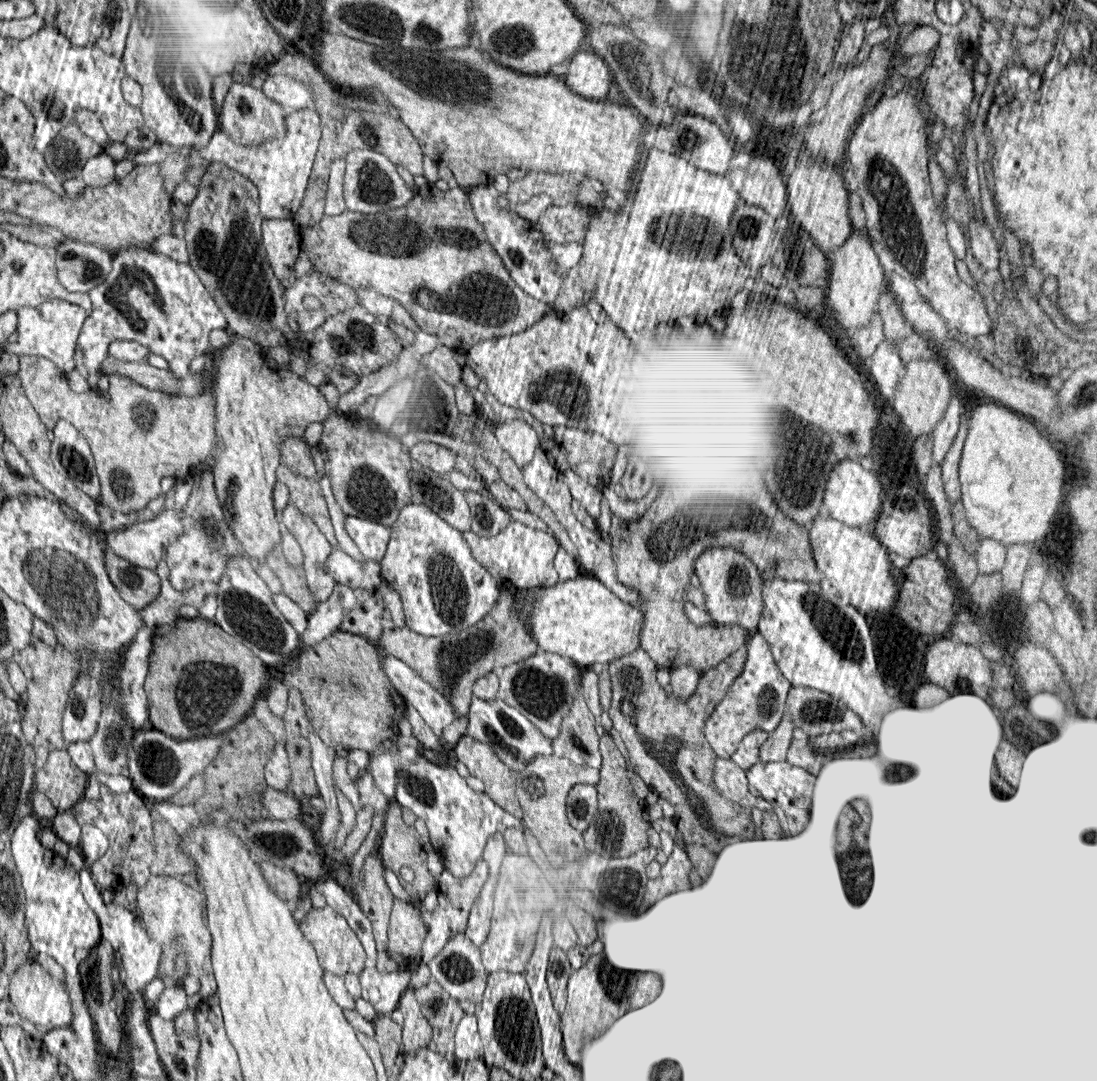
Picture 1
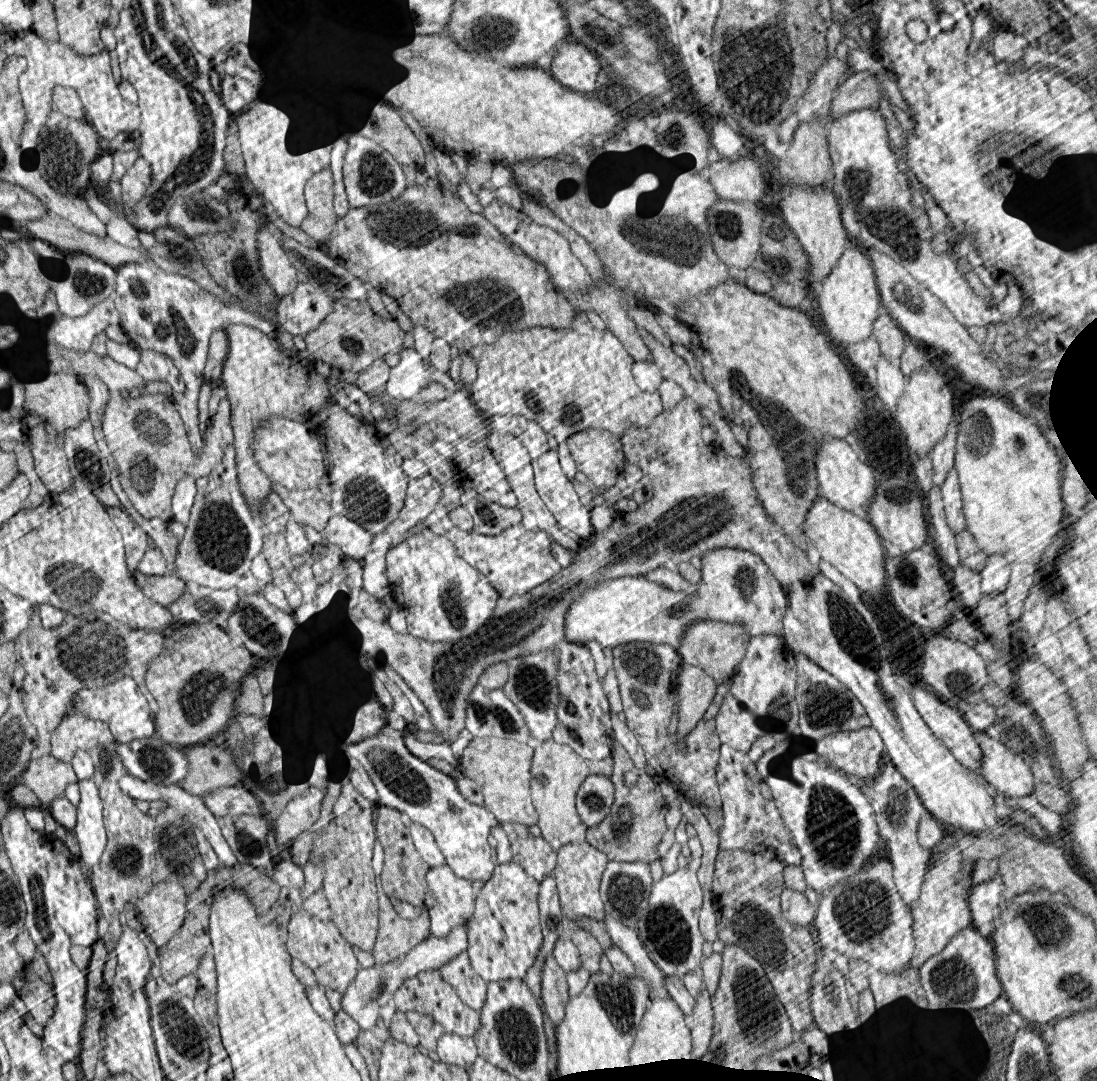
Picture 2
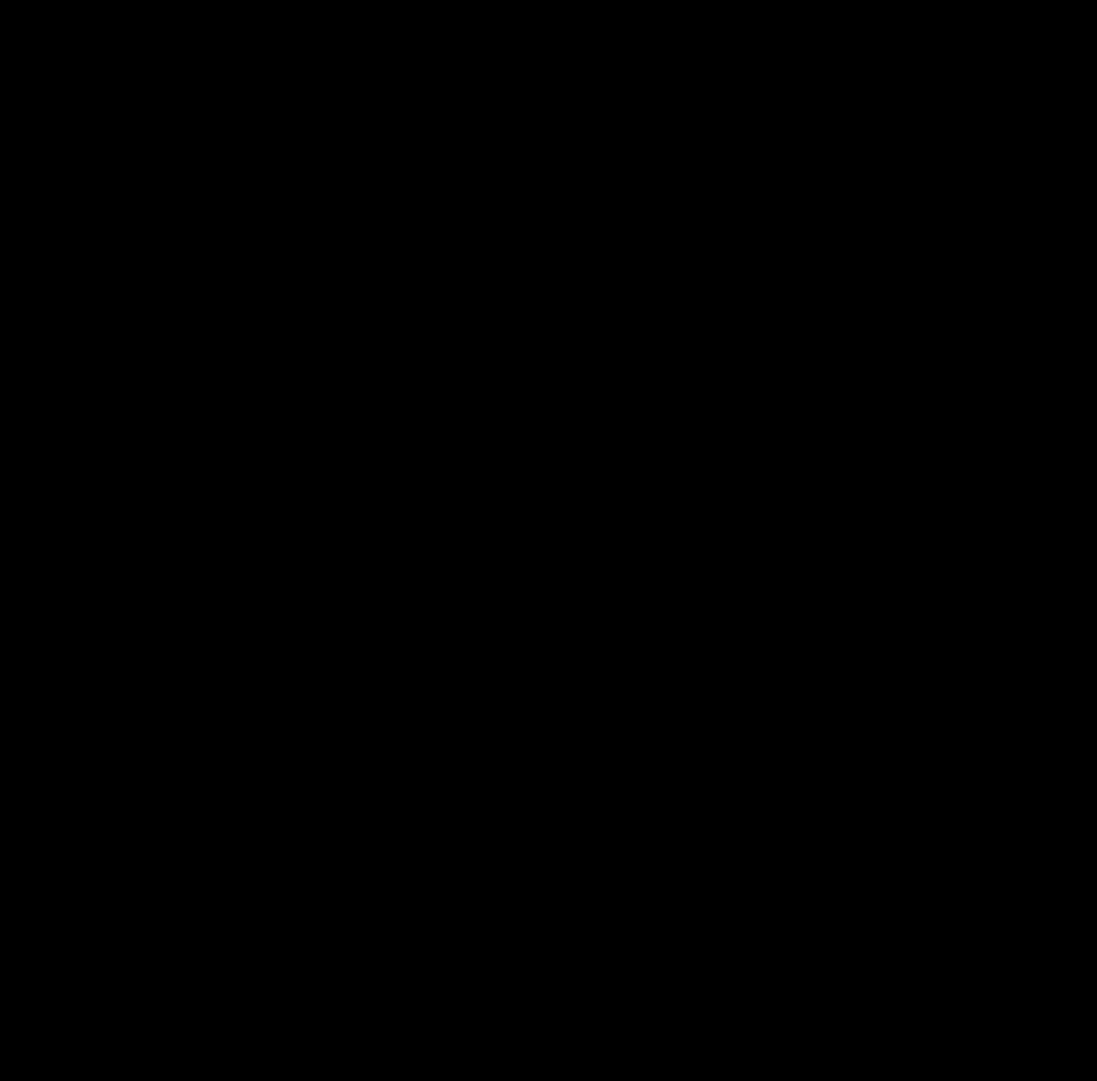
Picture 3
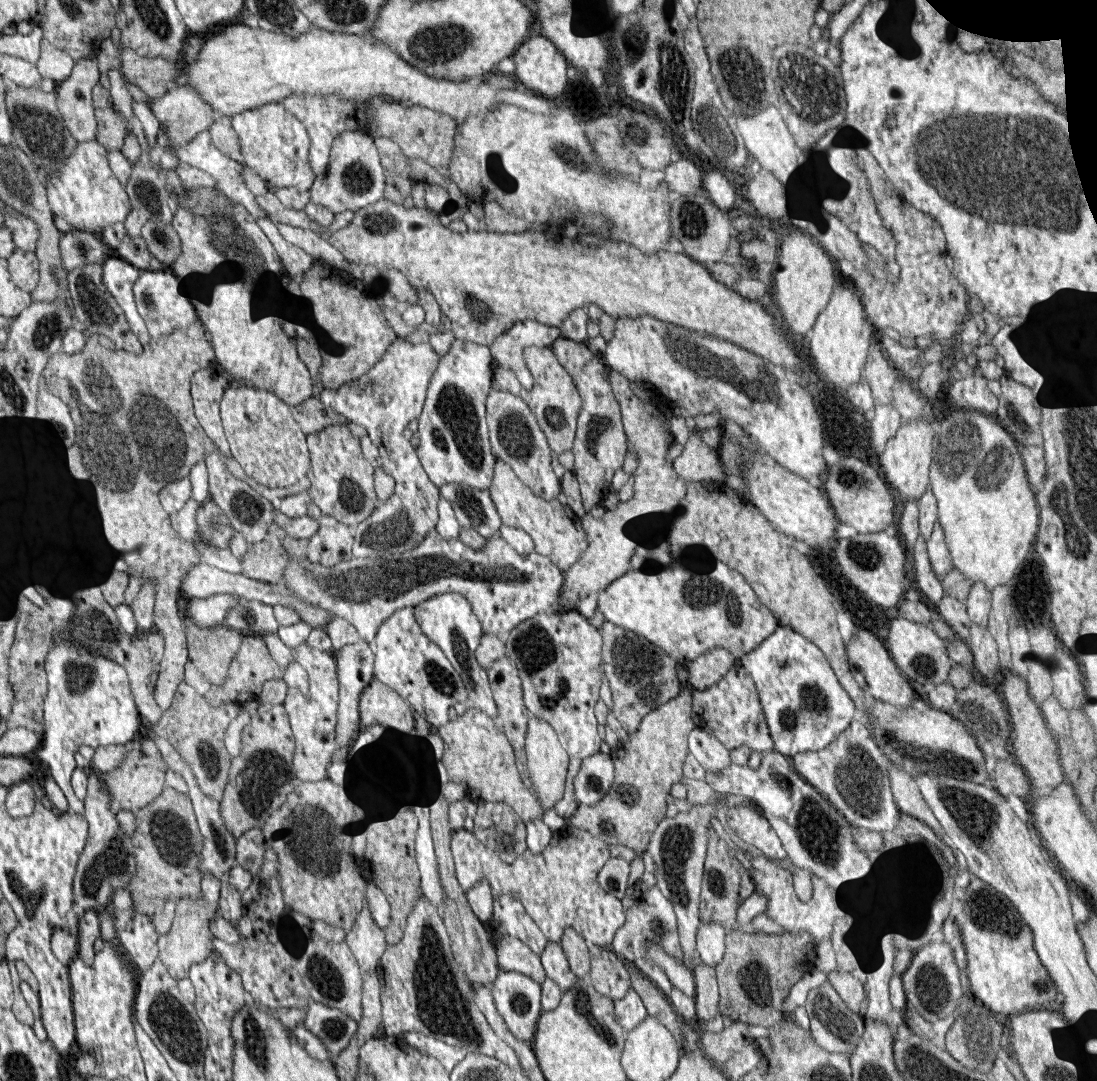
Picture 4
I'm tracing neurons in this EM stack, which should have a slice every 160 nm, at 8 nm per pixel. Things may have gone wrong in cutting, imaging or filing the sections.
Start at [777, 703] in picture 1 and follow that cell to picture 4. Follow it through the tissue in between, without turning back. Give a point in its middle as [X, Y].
[732, 710]

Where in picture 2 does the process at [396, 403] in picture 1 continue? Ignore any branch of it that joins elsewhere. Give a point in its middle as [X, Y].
[406, 380]

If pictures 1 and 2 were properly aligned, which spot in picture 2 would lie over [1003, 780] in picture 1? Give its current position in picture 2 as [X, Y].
[1012, 784]

